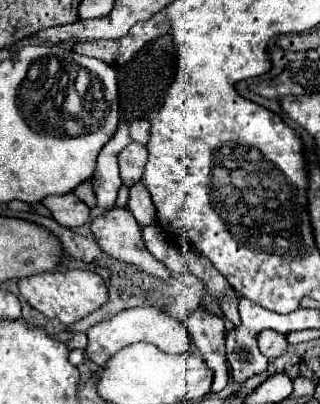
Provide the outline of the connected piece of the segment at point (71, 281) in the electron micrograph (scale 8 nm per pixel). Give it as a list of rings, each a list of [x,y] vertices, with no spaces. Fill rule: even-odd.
[[[66,270],[66,272],[36,274],[36,276],[18,280],[18,288],[20,288],[20,294],[24,296],[24,300],[32,308],[40,310],[50,320],[58,318],[66,326],[82,320],[84,316],[88,316],[90,312],[98,310],[100,306],[104,306],[108,302],[106,282],[96,272],[88,272],[88,270]]]

